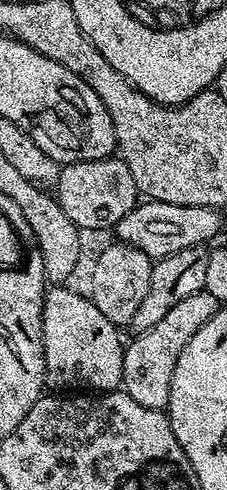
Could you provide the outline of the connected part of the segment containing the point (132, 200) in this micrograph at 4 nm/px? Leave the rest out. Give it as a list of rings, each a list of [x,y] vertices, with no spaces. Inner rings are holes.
[[[118,156],[105,160],[66,163],[55,181],[53,196],[61,204],[65,216],[69,216],[69,220],[73,220],[73,224],[83,232],[107,229],[110,231],[136,207],[141,198],[133,180],[133,172],[129,172],[129,168]]]

